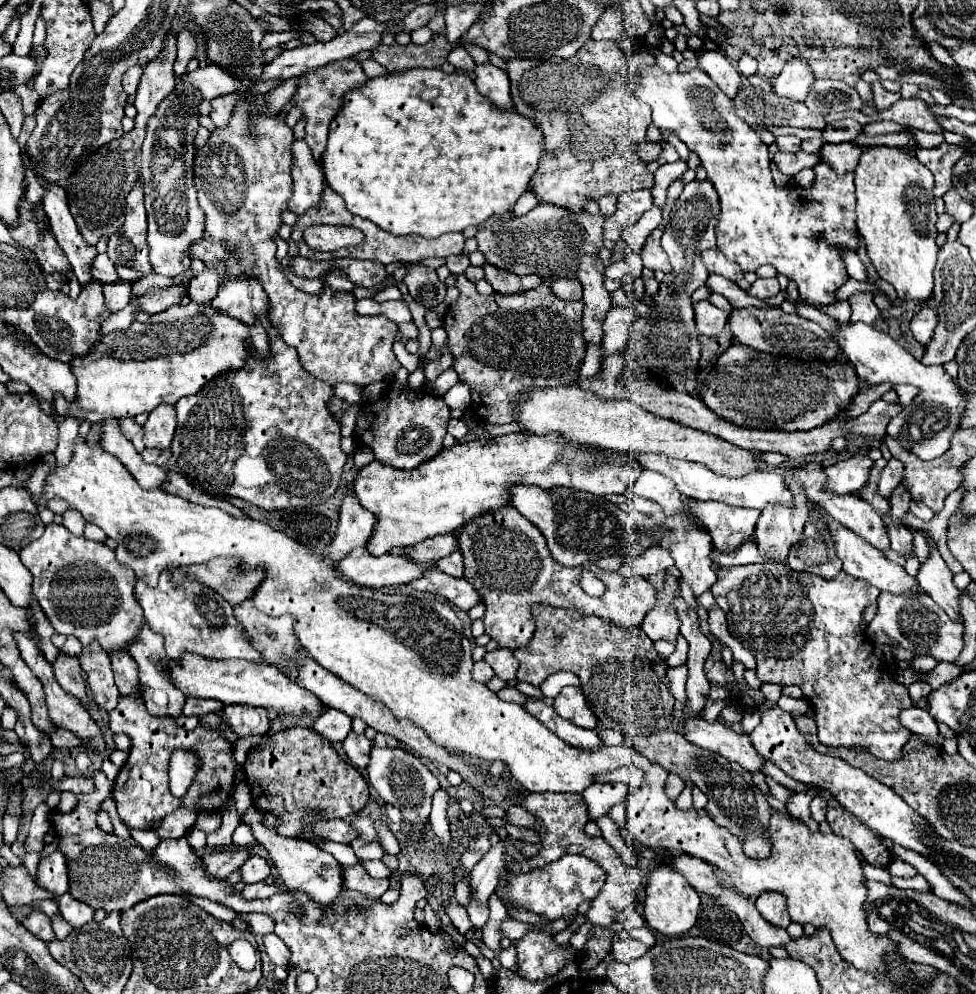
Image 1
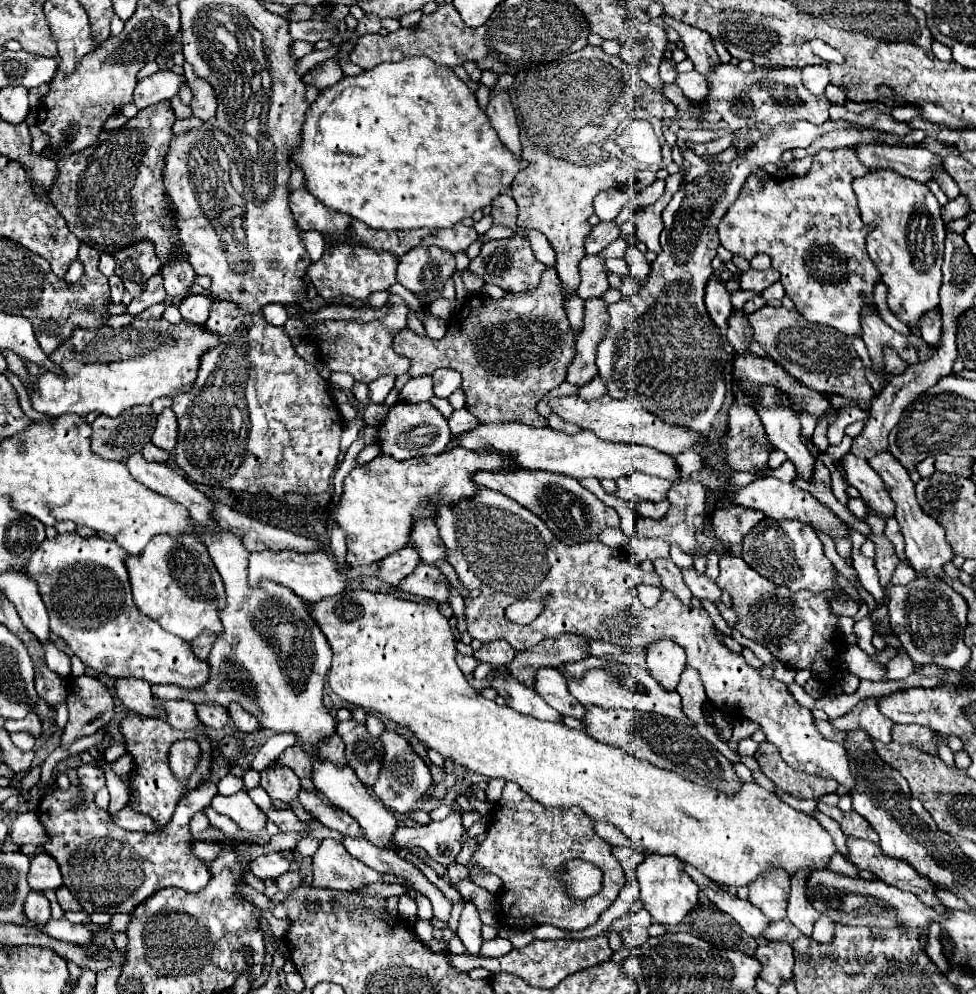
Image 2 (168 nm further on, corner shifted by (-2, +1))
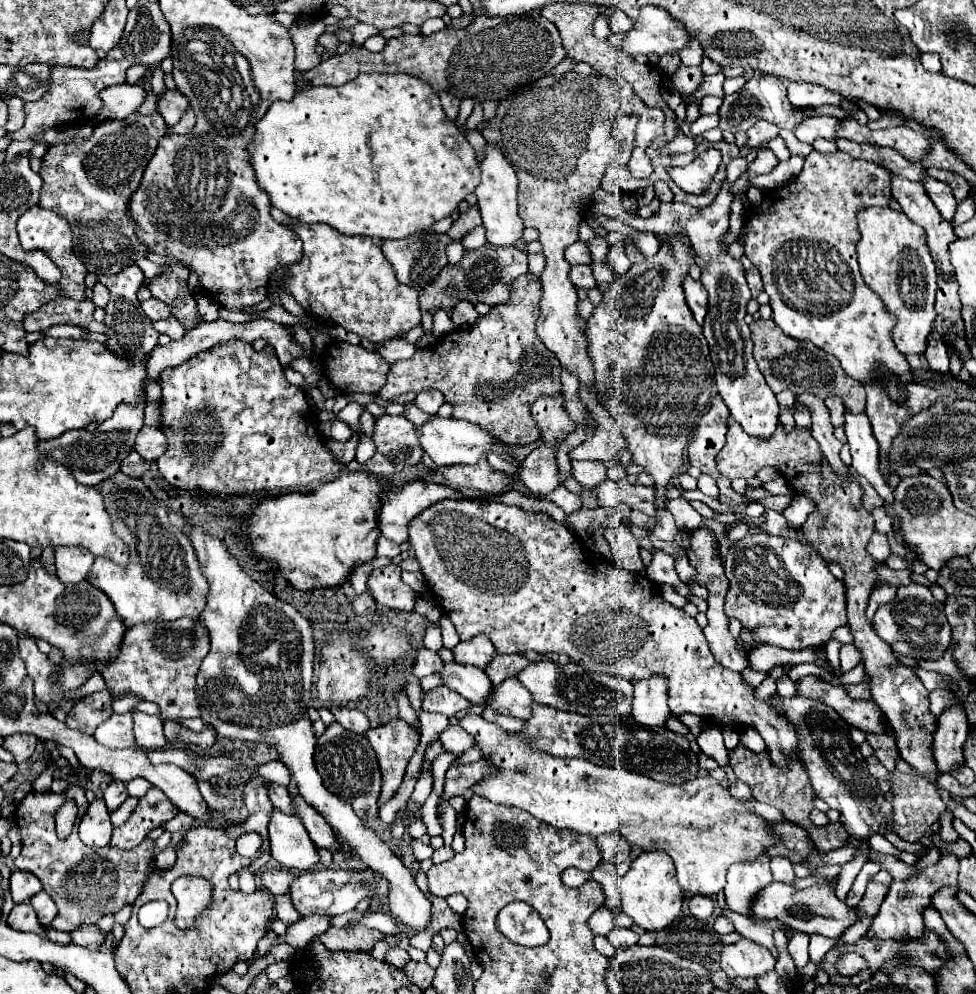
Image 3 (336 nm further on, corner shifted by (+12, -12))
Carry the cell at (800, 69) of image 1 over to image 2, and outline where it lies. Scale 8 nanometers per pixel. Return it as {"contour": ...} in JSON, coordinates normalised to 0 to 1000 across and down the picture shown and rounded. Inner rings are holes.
{"contour":[[[825,65],[821,67],[821,73],[823,73],[823,86],[835,96],[843,96],[845,88],[849,86],[847,65]]]}

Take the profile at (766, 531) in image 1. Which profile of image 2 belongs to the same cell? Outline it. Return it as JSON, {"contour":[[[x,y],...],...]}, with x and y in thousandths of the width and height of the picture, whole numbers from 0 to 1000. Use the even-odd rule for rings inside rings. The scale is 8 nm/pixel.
{"contour":[[[784,520],[776,530],[772,530],[765,540],[761,542],[761,556],[759,560],[780,578],[794,585],[794,589],[806,589],[810,595],[829,593],[833,597],[841,597],[853,591],[853,595],[860,599],[858,605],[851,607],[853,615],[858,619],[878,619],[880,609],[870,601],[862,599],[862,593],[853,587],[856,582],[856,570],[851,564],[843,558],[843,546],[835,538],[831,530],[827,530],[821,524],[790,524]]]}

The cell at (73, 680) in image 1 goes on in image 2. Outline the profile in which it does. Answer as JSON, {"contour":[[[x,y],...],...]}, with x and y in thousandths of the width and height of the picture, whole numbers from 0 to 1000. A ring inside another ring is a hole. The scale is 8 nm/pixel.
{"contour":[[[89,679],[71,681],[69,711],[71,725],[63,741],[63,752],[67,754],[79,743],[95,739],[99,733],[108,731],[118,717],[118,707],[112,693],[101,683]]]}

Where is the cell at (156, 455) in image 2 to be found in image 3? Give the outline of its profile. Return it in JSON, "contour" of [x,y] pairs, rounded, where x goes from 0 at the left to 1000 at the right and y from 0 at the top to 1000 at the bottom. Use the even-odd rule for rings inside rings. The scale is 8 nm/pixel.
{"contour":[[[134,453],[134,457],[130,457],[130,461],[124,465],[124,475],[134,481],[144,481],[147,475],[151,473],[153,473],[153,465],[147,463],[138,453]]]}

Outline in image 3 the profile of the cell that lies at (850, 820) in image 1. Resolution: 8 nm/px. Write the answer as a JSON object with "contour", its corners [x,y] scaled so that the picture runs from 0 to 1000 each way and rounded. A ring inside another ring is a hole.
{"contour":[[[757,746],[751,755],[747,755],[747,769],[749,769],[755,785],[761,785],[769,793],[769,799],[774,805],[796,813],[804,821],[804,825],[808,825],[817,831],[825,831],[829,845],[833,847],[833,851],[837,851],[837,855],[849,857],[849,855],[866,851],[868,843],[864,843],[866,841],[864,831],[856,831],[856,835],[851,837],[851,843],[839,843],[839,833],[829,825],[829,817],[833,815],[835,797],[831,793],[831,787],[829,787],[827,777],[821,767],[808,767],[808,775],[804,779],[796,779],[796,771],[792,771],[792,767],[788,767],[786,755],[776,759],[776,757],[769,757],[761,746]]]}

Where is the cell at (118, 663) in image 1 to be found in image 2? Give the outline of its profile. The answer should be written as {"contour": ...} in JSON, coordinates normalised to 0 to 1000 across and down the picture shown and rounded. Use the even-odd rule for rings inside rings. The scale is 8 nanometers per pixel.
{"contour":[[[118,683],[118,693],[120,693],[120,701],[124,703],[124,707],[132,713],[138,715],[142,719],[149,721],[163,721],[167,723],[167,713],[163,713],[157,707],[157,697],[155,697],[155,689],[147,683]]]}

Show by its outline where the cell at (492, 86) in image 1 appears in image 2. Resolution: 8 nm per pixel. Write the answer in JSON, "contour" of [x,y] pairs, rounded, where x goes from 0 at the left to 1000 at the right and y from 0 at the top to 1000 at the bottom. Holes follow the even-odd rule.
{"contour":[[[507,90],[501,98],[499,106],[499,118],[503,120],[505,130],[511,134],[511,140],[526,152],[528,156],[534,154],[534,144],[532,144],[532,128],[530,128],[530,116],[524,106],[524,100],[517,90]]]}

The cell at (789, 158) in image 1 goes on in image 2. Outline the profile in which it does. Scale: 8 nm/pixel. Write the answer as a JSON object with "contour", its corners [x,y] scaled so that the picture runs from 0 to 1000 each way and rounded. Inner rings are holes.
{"contour":[[[876,130],[872,132],[858,132],[858,134],[849,134],[849,136],[843,136],[841,140],[833,142],[829,146],[829,150],[813,150],[813,160],[823,160],[823,158],[829,158],[829,156],[837,156],[841,150],[860,150],[860,148],[872,148],[872,146],[880,146],[880,144],[905,144],[903,136],[892,136],[890,134],[880,134]]]}

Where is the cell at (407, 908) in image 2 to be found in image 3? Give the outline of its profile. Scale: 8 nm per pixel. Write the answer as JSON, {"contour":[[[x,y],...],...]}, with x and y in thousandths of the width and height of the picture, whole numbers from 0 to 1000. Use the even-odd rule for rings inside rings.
{"contour":[[[379,914],[376,915],[376,918],[373,918],[372,920],[366,918],[366,915],[361,915],[360,918],[356,918],[353,920],[341,923],[339,925],[339,932],[349,934],[352,933],[355,930],[357,930],[359,925],[370,925],[371,923],[374,923],[381,919],[382,918]]]}

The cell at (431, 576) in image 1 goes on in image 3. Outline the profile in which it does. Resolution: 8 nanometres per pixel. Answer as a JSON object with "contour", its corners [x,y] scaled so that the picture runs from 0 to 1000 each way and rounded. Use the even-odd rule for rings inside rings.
{"contour":[[[407,567],[380,573],[376,579],[376,594],[390,610],[405,614],[423,614],[425,596],[413,588],[411,571]]]}

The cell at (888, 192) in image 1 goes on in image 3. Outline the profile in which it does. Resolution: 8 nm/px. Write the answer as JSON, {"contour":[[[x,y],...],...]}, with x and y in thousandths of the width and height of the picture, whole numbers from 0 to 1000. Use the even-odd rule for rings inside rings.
{"contour":[[[890,209],[880,213],[880,233],[882,239],[878,243],[878,260],[882,268],[882,276],[886,286],[905,302],[907,310],[919,318],[919,326],[915,330],[915,344],[921,350],[923,356],[946,356],[950,348],[950,338],[956,332],[956,324],[960,320],[958,316],[958,292],[960,292],[960,278],[958,278],[958,266],[950,247],[948,231],[933,223],[925,213],[917,213],[913,209]]]}

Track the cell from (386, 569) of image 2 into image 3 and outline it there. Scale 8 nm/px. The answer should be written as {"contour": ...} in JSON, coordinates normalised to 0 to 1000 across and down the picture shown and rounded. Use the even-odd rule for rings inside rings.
{"contour":[[[372,596],[370,600],[366,600],[364,606],[362,606],[362,614],[368,620],[376,620],[376,614],[380,614],[380,612],[384,612],[384,606],[382,606],[382,602],[376,596]]]}

